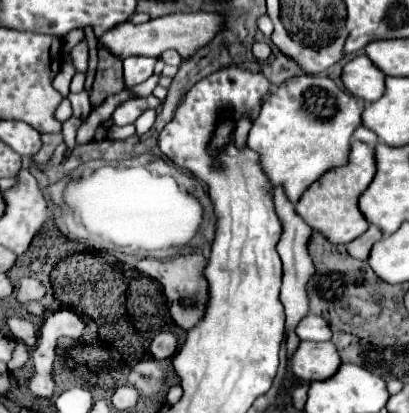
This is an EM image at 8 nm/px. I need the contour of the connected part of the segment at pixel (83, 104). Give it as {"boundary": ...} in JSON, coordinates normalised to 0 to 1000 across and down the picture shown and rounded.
{"boundary":[[[200,220],[200,225],[171,225],[166,230],[171,249],[176,249],[176,264],[181,264],[181,278],[196,283],[196,288],[210,288],[220,278],[220,245],[215,245],[215,230]]]}

